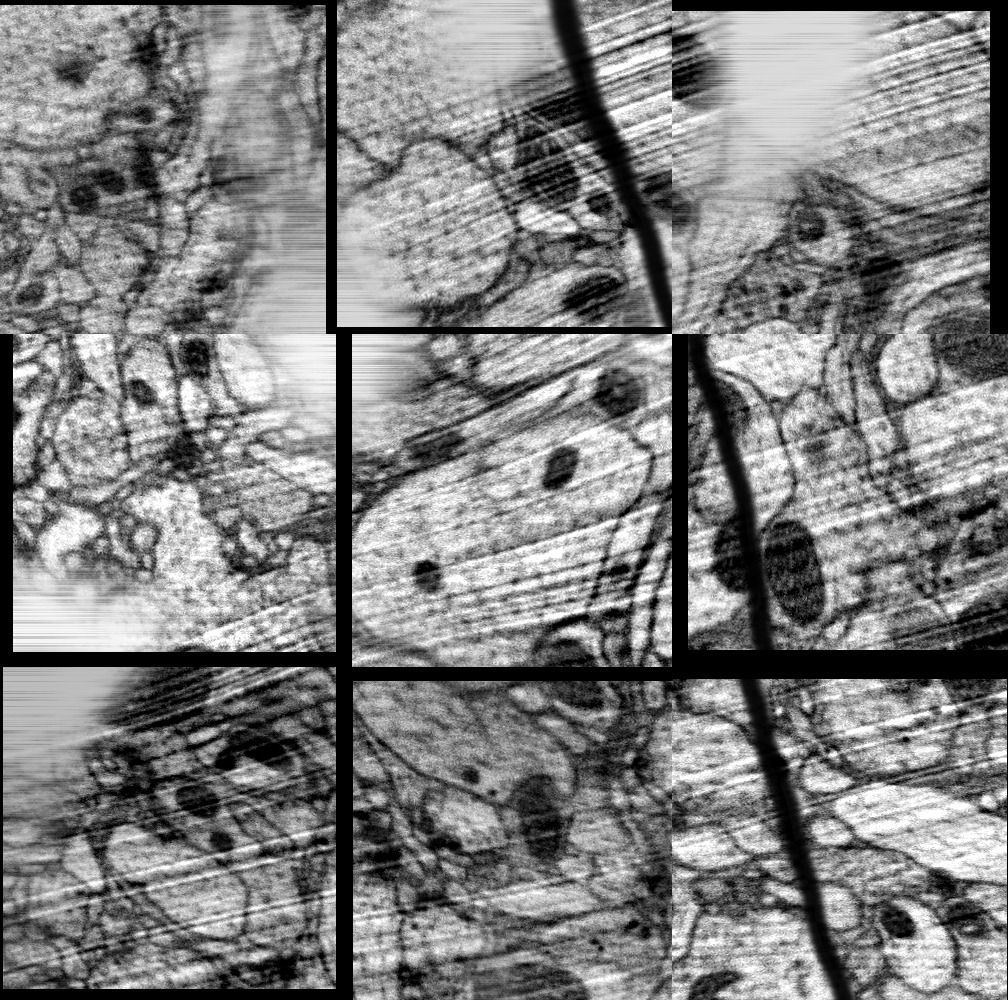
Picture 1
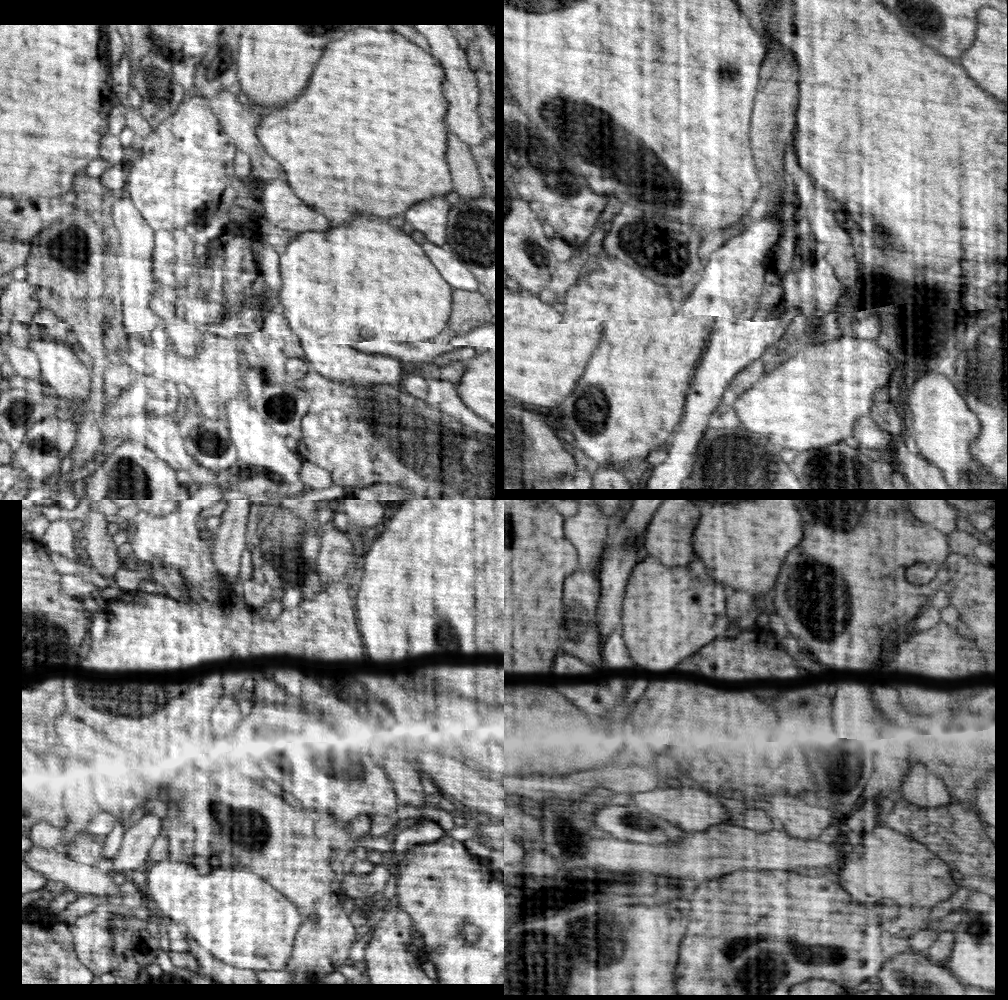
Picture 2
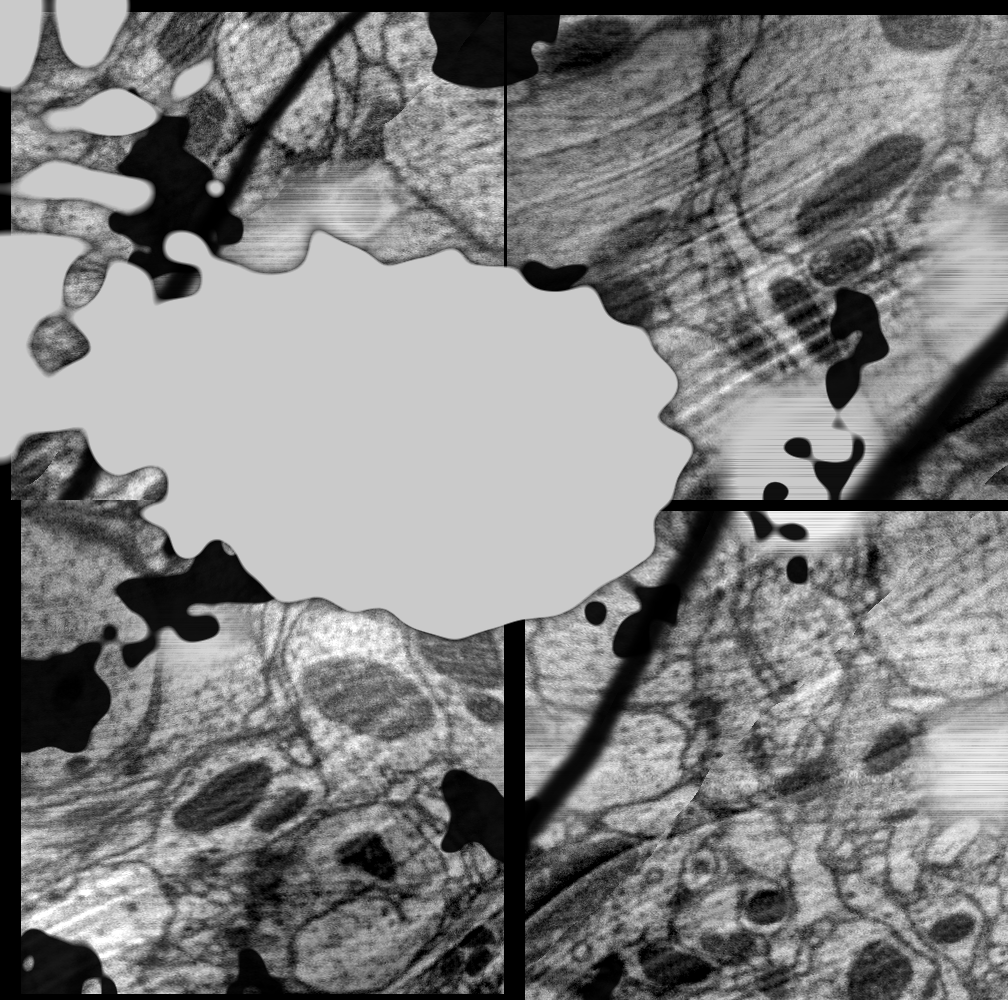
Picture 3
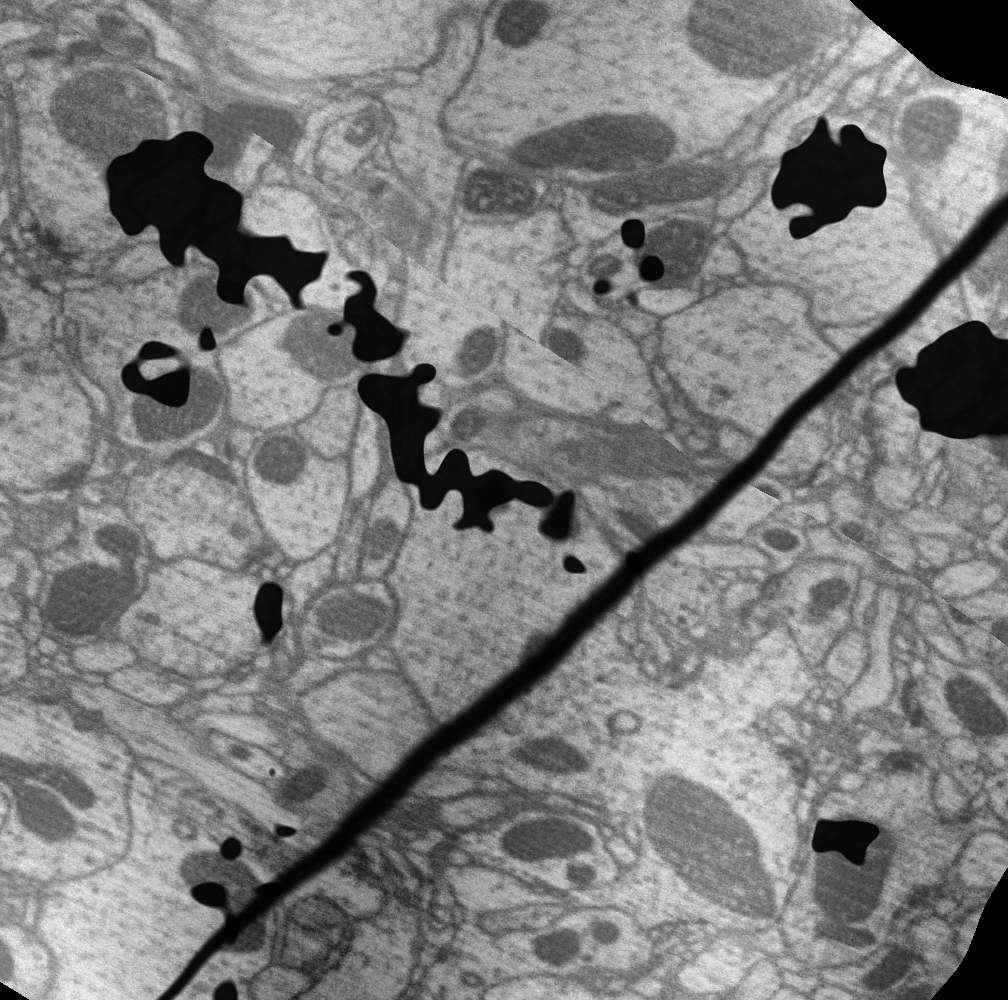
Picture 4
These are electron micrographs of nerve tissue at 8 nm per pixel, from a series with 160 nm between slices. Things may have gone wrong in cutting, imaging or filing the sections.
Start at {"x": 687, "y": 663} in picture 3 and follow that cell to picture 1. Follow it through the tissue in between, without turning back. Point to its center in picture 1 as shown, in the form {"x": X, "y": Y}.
{"x": 342, "y": 172}

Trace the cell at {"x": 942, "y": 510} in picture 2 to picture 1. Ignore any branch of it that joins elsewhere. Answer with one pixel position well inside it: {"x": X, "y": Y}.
{"x": 871, "y": 419}

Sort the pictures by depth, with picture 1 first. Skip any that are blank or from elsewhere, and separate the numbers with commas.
1, 4, 2, 3

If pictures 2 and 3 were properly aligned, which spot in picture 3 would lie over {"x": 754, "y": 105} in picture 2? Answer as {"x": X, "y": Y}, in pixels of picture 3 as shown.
{"x": 753, "y": 131}

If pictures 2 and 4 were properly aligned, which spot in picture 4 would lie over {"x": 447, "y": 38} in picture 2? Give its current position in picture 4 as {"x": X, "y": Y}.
{"x": 788, "y": 106}

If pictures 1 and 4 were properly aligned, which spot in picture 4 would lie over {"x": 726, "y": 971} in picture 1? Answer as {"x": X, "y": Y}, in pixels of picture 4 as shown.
{"x": 69, "y": 775}

